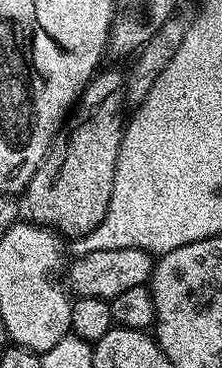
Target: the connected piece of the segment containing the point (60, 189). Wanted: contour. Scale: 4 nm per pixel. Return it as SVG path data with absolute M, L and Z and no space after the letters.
M98 71L85 87L84 95L94 96L98 104L91 105L89 112L82 114L81 120L85 124L77 124L70 130L61 160L46 159L43 175L34 176L23 193L28 219L52 228L65 238L80 238L95 230L99 222L103 222L111 202L111 190L115 190L115 166L125 133L125 124L117 117L117 111L121 108L121 100L123 104L122 93L127 88L127 76L124 71L105 71Z

